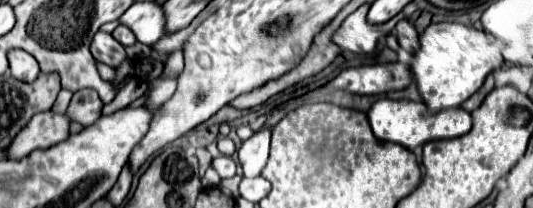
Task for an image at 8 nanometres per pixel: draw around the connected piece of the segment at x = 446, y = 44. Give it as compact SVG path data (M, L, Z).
M434 23L420 35L420 49L410 65L416 89L432 113L460 107L484 83L486 75L504 63L502 51L484 31L462 23Z

